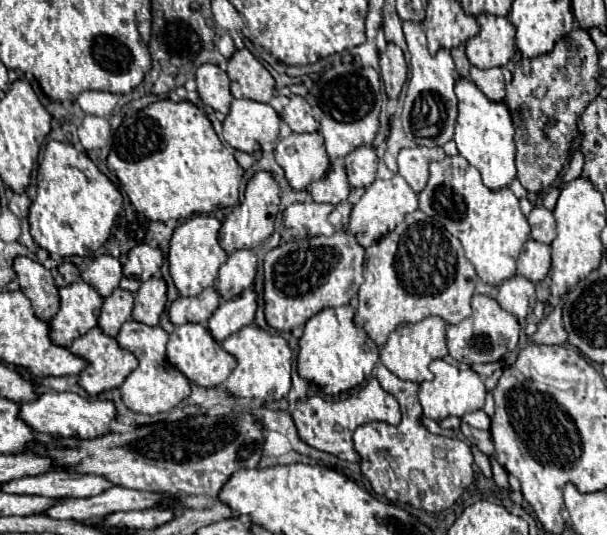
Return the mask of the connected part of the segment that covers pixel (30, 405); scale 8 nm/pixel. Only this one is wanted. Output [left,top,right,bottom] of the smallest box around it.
[19,391,115,439]

